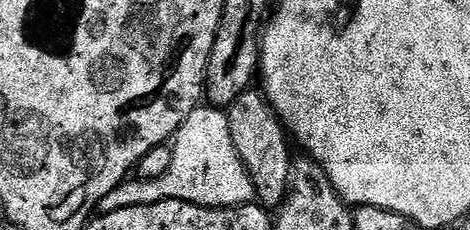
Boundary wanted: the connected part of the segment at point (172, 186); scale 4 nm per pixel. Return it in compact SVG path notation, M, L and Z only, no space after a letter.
M210 106L195 108L175 133L171 153L173 162L169 162L169 170L165 170L161 178L128 179L109 190L105 198L101 198L98 211L113 214L113 210L125 210L166 200L200 204L206 208L237 208L255 200L255 187L237 154L237 146L233 146L233 134L229 134L229 118L224 109Z

